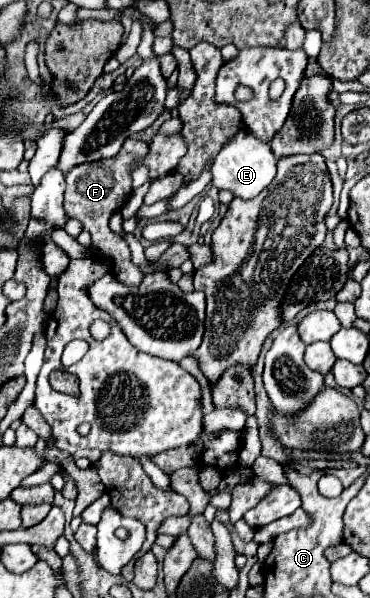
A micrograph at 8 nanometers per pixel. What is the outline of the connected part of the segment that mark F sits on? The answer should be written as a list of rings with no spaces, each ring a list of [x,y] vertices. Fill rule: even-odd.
[[[128,138],[114,158],[104,158],[104,160],[96,160],[96,162],[78,164],[66,174],[66,194],[64,194],[66,216],[76,218],[76,220],[82,222],[84,230],[88,230],[94,238],[94,250],[96,252],[106,252],[106,256],[114,258],[114,264],[116,264],[114,274],[124,284],[130,284],[130,286],[140,284],[144,274],[140,272],[138,266],[132,264],[128,244],[122,238],[116,238],[116,234],[108,228],[108,220],[132,196],[132,164],[142,160],[148,154],[148,148],[150,148],[148,142]]]

